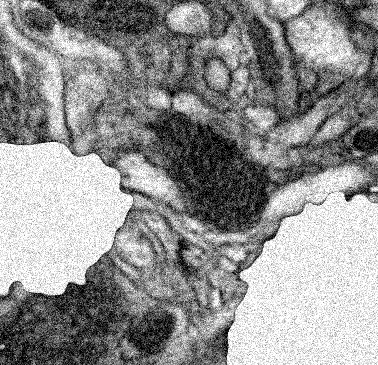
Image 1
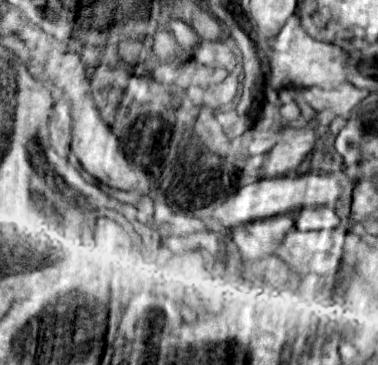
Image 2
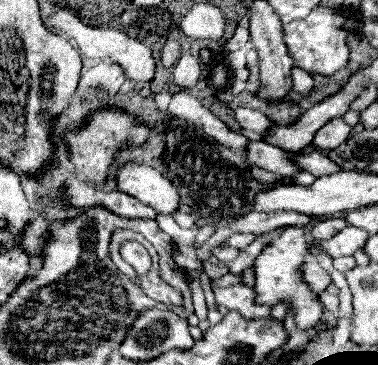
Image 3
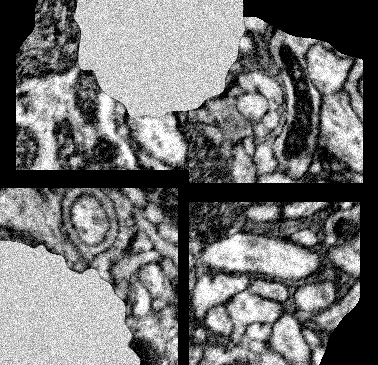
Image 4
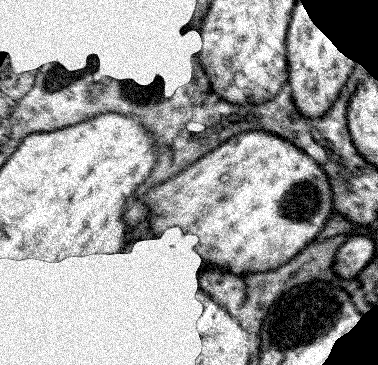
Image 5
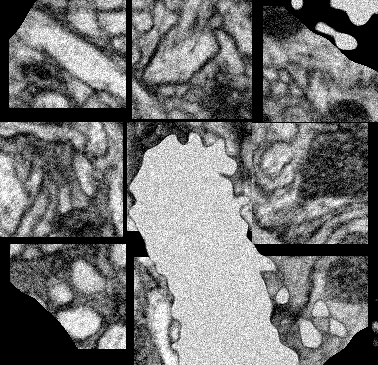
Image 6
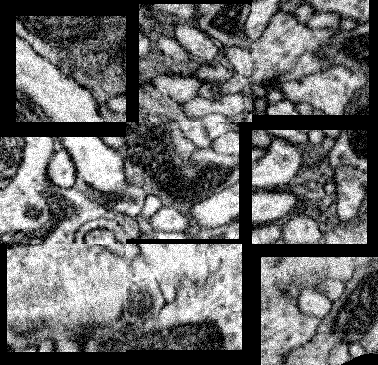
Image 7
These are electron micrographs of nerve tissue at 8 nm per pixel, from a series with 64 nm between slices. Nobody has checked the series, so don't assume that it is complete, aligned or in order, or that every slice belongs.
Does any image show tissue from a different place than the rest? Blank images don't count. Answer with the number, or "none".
5

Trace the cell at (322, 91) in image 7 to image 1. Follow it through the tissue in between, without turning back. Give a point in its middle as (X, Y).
(367, 104)

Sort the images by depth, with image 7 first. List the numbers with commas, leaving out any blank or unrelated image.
7, 2, 4, 1, 3, 6

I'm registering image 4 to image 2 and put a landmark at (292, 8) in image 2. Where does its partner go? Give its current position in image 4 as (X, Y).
(344, 79)

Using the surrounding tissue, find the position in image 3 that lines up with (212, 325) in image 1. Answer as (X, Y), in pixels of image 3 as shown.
(208, 340)

